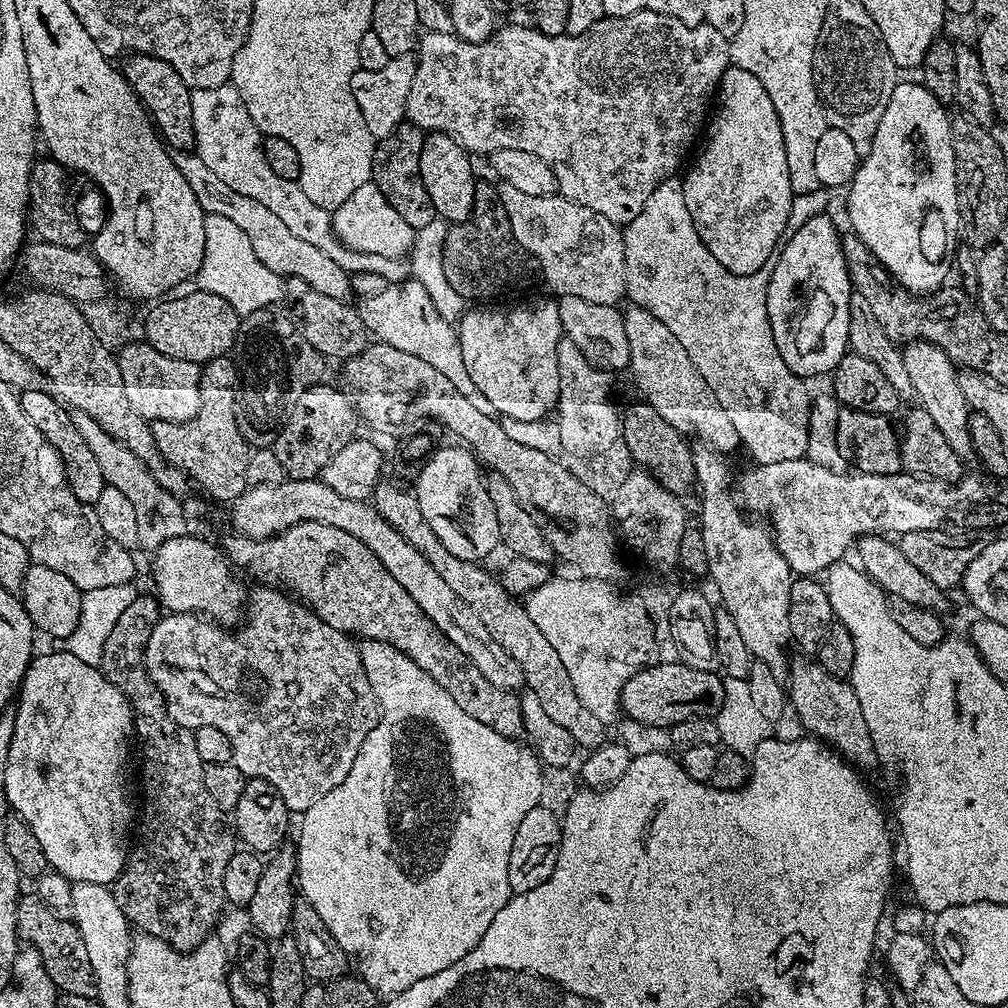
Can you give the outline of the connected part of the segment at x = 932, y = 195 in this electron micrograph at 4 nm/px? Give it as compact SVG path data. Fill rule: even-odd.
M923 82L916 84L897 83L894 94L890 94L890 102L886 102L886 114L882 114L882 122L878 122L878 130L874 130L874 142L870 146L870 154L863 157L860 167L856 169L852 183L847 185L848 192L848 220L851 231L856 233L856 237L862 241L878 258L878 262L886 271L891 274L893 280L900 287L905 288L907 292L913 294L927 294L935 292L938 288L945 287L948 271L952 272L954 268L953 261L949 259L953 255L954 249L958 244L958 233L960 226L960 203L958 202L958 182L956 181L956 163L954 162L954 142L952 141L952 122L945 105L930 94L930 90Z

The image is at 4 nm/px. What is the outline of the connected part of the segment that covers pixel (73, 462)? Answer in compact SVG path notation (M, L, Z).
M25 388L19 393L19 397L26 418L30 418L30 422L34 422L38 430L42 430L46 442L50 442L50 446L54 446L57 454L64 459L64 471L68 474L68 485L74 498L78 498L78 502L94 506L98 502L98 494L102 494L106 485L102 469L94 459L94 450L86 446L86 438L82 438L82 434L78 434L78 426L74 426L72 412L55 395L41 388Z

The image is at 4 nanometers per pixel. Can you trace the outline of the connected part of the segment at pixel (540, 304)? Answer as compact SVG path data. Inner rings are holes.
M536 300L533 304L516 304L513 308L496 307L500 306L472 306L460 316L458 335L462 362L466 362L466 371L486 402L490 402L493 413L509 416L520 424L532 424L547 412L549 415L555 409L558 398L558 345L562 333L556 300Z

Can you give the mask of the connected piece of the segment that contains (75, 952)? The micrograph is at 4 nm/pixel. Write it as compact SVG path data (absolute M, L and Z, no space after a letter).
M24 894L16 906L16 930L21 941L35 947L42 958L42 966L46 966L46 974L50 974L50 982L54 982L57 990L65 996L95 997L94 966L90 966L86 942L82 942L82 934L71 919L56 917L37 895Z

